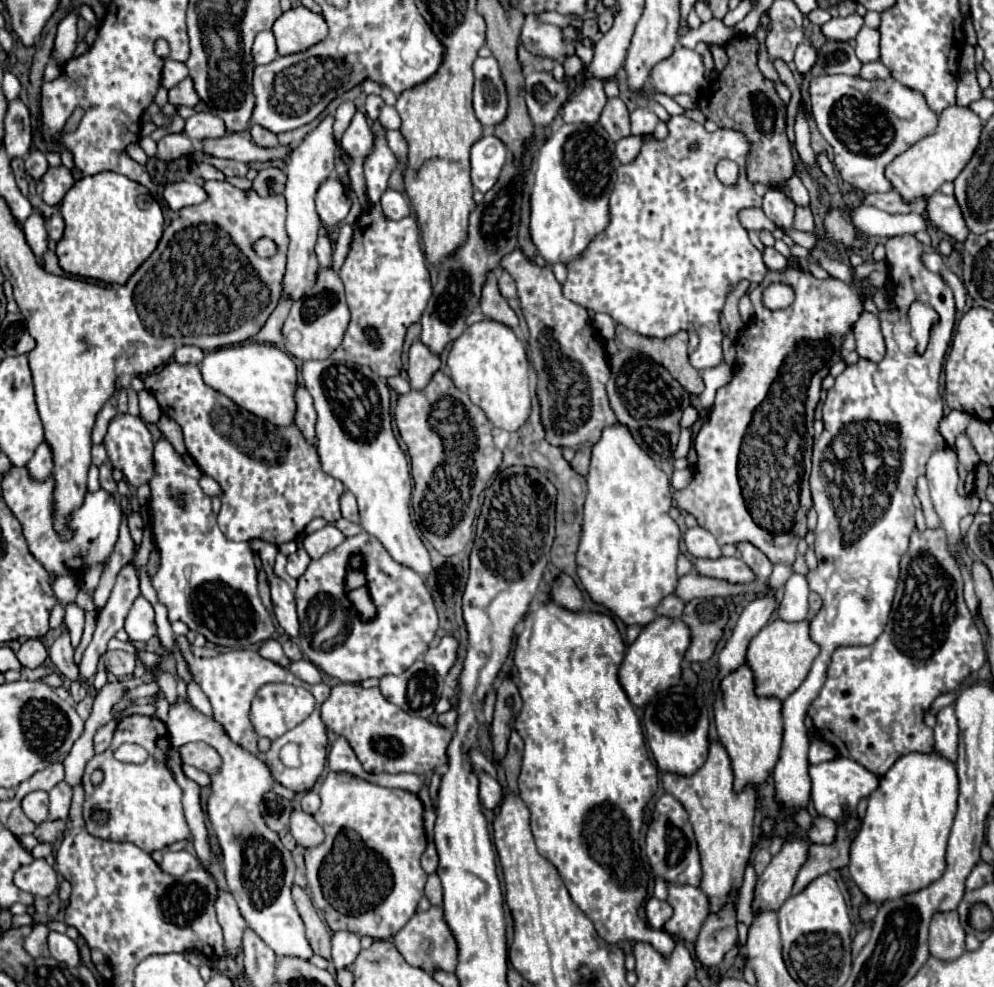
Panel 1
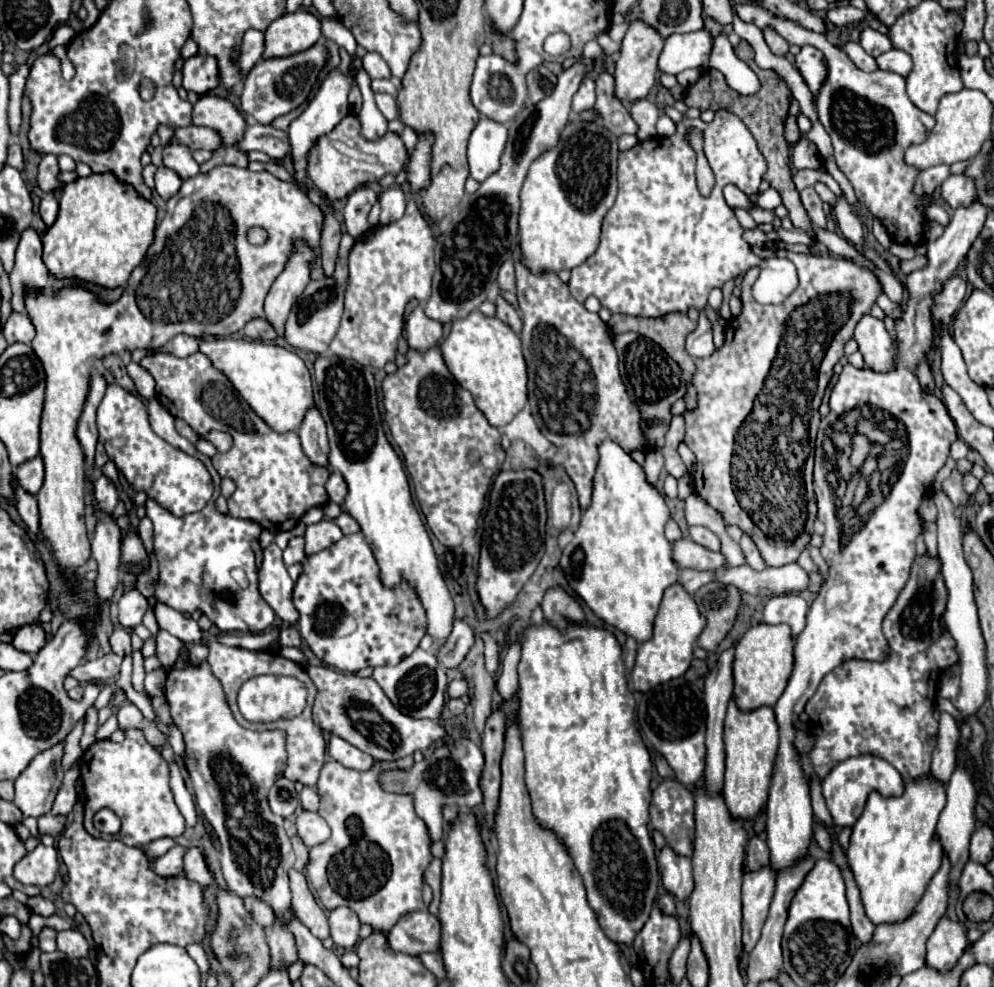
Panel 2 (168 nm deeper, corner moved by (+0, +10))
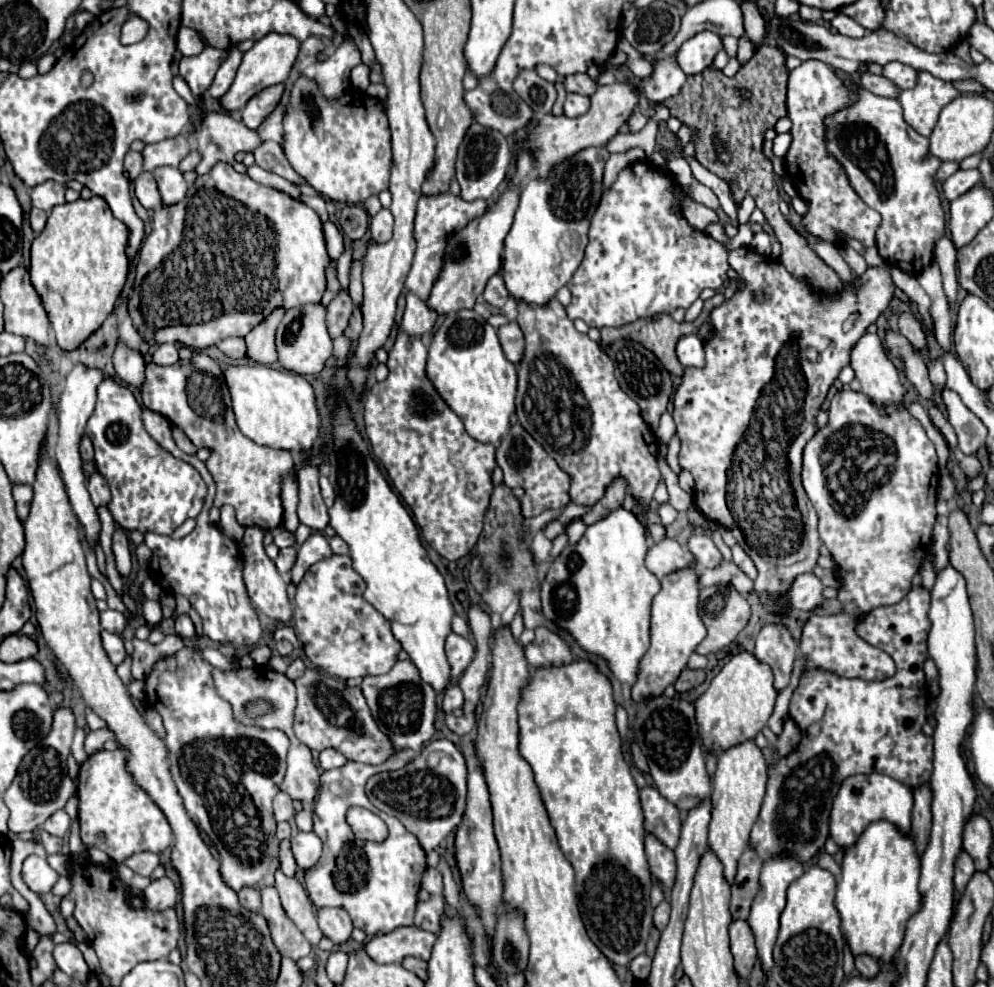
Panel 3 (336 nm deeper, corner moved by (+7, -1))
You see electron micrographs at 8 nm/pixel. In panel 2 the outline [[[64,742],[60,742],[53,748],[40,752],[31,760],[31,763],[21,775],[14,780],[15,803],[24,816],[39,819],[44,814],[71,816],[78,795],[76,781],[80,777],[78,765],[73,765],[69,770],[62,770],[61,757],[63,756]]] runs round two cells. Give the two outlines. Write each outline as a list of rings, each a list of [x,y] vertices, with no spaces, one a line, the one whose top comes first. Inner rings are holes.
[[[64,742],[40,752],[14,780],[15,803],[24,816],[39,819],[50,814],[62,784],[61,766]]]
[[[73,765],[69,770],[64,771],[62,784],[57,791],[51,814],[71,816],[75,803],[77,803],[78,795],[76,792],[76,781],[80,777],[80,769],[78,765]]]

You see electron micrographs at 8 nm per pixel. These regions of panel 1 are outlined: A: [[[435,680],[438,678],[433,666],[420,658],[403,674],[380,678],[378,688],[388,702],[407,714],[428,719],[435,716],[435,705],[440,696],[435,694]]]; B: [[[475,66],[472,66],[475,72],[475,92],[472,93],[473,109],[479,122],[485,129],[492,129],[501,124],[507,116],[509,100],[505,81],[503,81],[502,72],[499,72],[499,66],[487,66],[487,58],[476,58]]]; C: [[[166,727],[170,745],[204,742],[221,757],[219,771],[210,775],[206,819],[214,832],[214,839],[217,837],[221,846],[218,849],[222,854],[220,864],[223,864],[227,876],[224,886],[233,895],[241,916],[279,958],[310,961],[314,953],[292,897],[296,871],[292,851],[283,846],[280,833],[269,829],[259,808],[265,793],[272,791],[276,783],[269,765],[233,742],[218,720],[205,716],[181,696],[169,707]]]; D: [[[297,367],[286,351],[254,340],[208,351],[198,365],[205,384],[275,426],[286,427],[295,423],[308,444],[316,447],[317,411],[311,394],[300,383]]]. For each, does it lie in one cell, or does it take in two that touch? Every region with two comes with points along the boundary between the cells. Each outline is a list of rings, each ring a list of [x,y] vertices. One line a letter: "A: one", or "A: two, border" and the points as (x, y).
A: one
B: one
C: one
D: two, border (299, 382), (293, 393), (293, 400), (296, 404), (294, 422)

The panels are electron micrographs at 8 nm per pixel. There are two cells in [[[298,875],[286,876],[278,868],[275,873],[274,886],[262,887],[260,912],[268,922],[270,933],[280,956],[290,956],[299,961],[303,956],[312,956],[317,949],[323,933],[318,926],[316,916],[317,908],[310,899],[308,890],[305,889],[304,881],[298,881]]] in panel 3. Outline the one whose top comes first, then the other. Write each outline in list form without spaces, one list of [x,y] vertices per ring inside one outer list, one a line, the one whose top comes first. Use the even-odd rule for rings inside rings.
[[[278,868],[275,873],[276,889],[279,893],[282,907],[288,918],[298,927],[302,935],[305,935],[310,946],[316,950],[323,933],[318,926],[316,916],[317,908],[310,899],[308,890],[305,889],[304,881],[298,881],[298,875],[286,876]]]
[[[276,886],[262,887],[260,912],[268,922],[270,933],[280,956],[290,956],[299,961],[303,956],[312,956],[314,949],[305,935],[288,918]]]

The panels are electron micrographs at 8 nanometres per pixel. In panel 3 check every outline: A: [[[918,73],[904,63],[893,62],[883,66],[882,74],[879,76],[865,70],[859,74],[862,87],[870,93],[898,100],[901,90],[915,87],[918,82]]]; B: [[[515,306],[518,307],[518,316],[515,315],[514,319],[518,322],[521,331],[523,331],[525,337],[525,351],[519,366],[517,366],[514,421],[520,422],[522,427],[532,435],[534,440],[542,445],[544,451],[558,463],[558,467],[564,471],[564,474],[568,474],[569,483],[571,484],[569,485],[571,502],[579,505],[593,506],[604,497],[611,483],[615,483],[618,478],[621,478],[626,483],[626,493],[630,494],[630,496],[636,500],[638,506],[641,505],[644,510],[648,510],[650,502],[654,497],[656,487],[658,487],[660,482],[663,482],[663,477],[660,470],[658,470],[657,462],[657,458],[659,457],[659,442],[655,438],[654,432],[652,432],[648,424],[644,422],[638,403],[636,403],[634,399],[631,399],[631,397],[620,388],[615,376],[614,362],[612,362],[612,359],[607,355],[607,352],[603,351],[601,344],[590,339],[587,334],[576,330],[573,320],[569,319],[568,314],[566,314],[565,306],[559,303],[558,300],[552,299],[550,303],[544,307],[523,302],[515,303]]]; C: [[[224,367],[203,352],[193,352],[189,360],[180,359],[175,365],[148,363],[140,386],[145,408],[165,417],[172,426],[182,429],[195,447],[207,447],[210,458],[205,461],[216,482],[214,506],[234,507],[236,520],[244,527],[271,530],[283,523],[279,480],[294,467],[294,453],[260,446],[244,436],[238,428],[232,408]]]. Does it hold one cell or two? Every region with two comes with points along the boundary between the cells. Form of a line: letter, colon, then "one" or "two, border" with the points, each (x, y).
A: two, border (881, 74), (889, 78), (901, 89)
B: one
C: one

